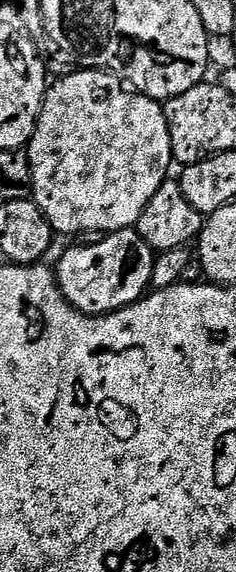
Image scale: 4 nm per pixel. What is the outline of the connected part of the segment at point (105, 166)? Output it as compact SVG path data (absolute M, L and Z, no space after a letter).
M76 69L70 75L65 75L57 84L50 86L45 92L45 100L41 103L41 116L37 119L37 127L29 138L27 154L31 165L31 177L33 178L33 190L31 198L37 207L45 214L47 221L53 227L54 232L65 235L77 235L80 231L101 231L97 233L112 233L115 231L127 231L136 228L143 209L155 197L159 185L166 182L169 171L169 163L174 162L171 149L171 133L167 125L165 108L158 100L149 99L146 95L130 89L118 76L100 69Z

